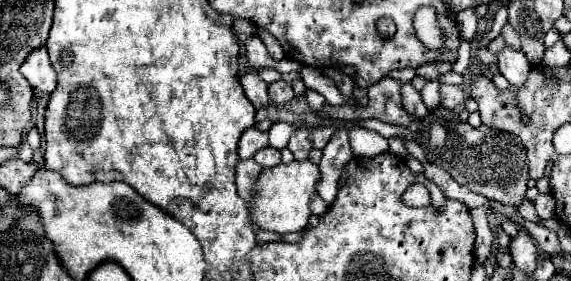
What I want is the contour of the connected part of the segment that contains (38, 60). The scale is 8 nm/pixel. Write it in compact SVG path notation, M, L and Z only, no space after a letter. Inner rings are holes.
M46 47L36 49L34 53L28 55L28 59L24 61L20 73L26 77L26 81L44 93L52 93L56 89L56 71L50 65Z

